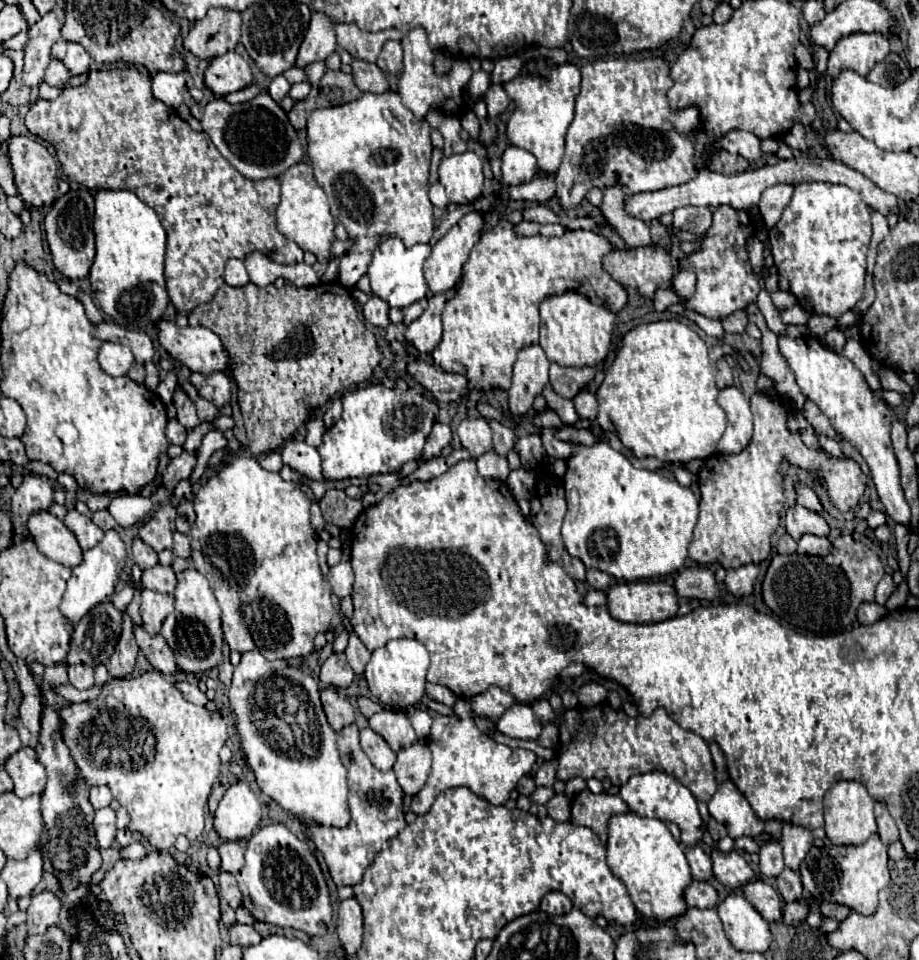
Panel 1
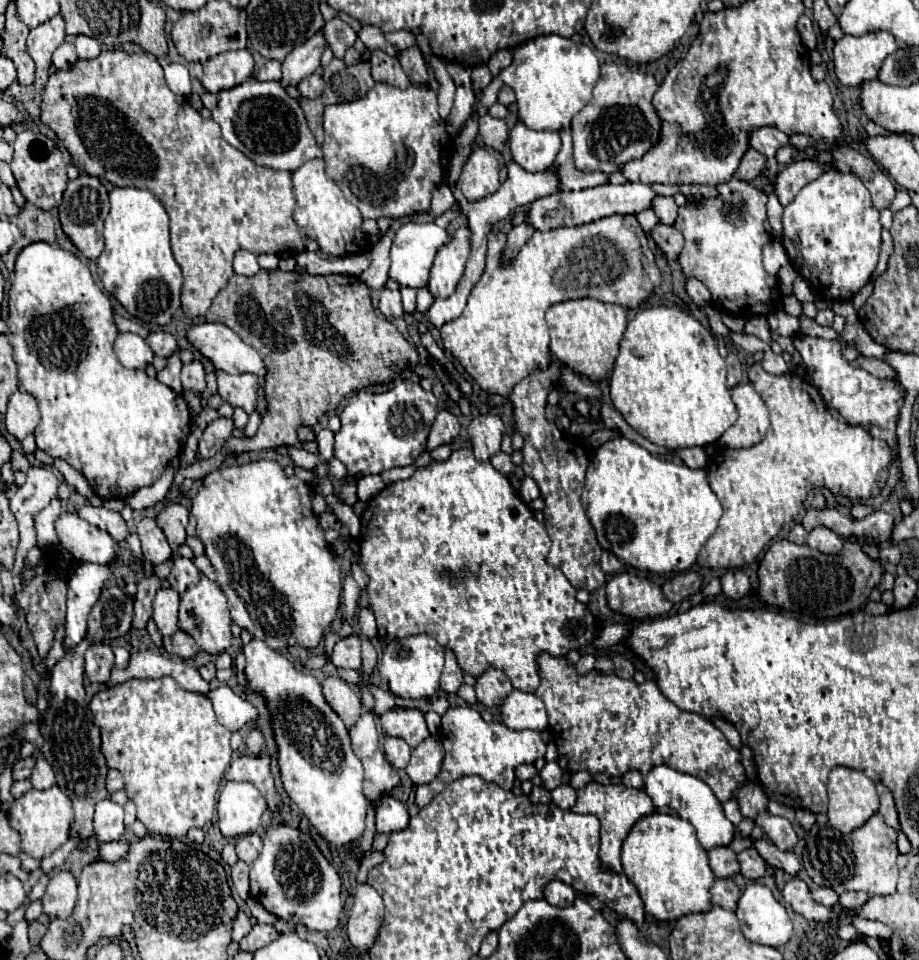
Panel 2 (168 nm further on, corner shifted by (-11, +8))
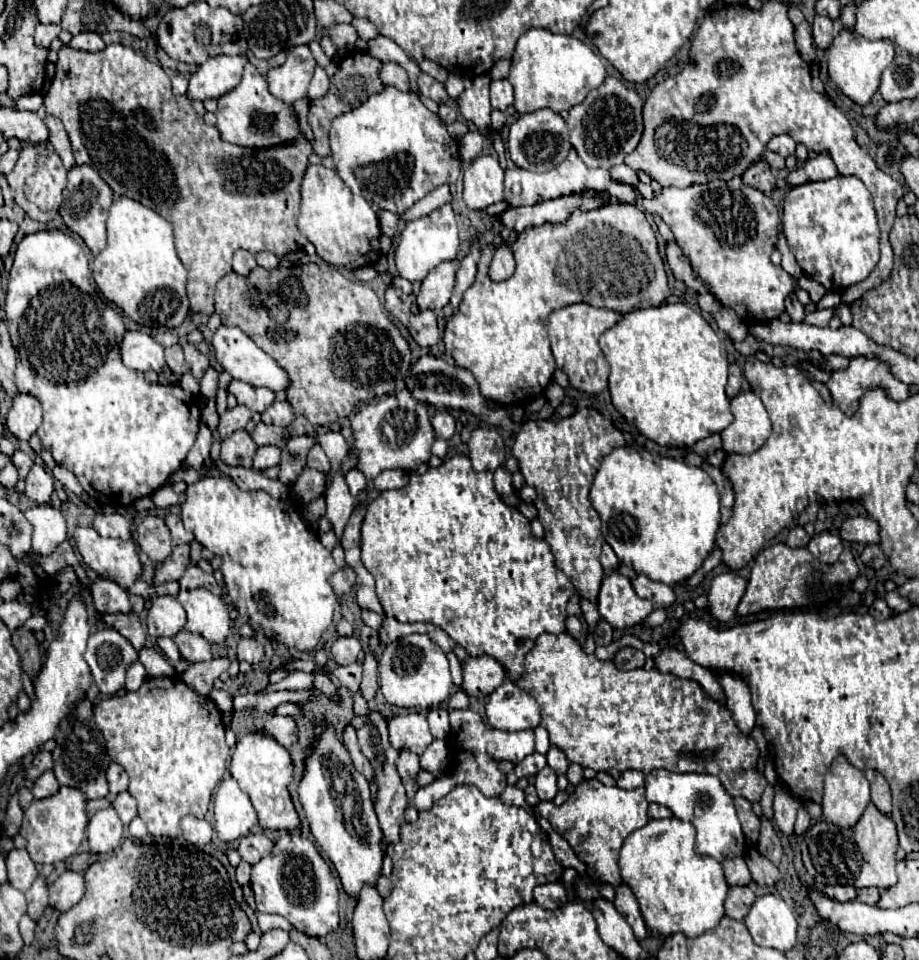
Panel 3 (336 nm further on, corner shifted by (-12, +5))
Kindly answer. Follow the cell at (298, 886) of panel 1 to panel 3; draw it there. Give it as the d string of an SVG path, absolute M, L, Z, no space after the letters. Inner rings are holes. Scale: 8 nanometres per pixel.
M282 835L276 841L272 853L252 865L250 885L254 891L258 913L282 915L298 931L308 933L310 937L326 937L338 927L336 879L314 843L300 835Z

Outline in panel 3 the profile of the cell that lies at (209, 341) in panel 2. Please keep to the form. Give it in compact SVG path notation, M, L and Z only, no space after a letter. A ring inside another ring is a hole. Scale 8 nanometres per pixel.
M220 327L216 333L214 333L214 339L212 339L212 345L214 345L214 353L216 353L216 359L218 363L238 381L244 381L244 383L250 383L252 387L268 387L272 391L286 391L290 387L290 379L286 375L286 371L266 353L262 351L242 329L238 327Z

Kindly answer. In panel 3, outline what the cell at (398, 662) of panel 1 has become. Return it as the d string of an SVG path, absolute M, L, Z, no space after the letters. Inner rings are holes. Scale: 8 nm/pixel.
M406 635L386 645L378 659L380 689L390 705L404 709L434 709L440 707L452 689L446 653L430 641L428 635Z

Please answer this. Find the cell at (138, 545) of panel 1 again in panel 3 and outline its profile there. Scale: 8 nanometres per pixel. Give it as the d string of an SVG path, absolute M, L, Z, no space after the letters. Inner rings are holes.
M148 515L146 519L140 521L136 543L152 561L164 561L172 551L168 527L164 519L154 515Z

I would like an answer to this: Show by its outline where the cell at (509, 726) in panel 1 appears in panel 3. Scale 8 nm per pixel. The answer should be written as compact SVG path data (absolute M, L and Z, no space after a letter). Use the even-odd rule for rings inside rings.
M506 677L488 697L486 719L490 727L502 731L534 729L540 725L540 707L532 695L516 687Z

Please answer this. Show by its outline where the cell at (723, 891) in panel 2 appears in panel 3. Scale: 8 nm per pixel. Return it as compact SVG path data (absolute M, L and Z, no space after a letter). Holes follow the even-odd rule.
M730 887L726 897L726 917L742 921L748 915L754 901L756 895L748 887Z

